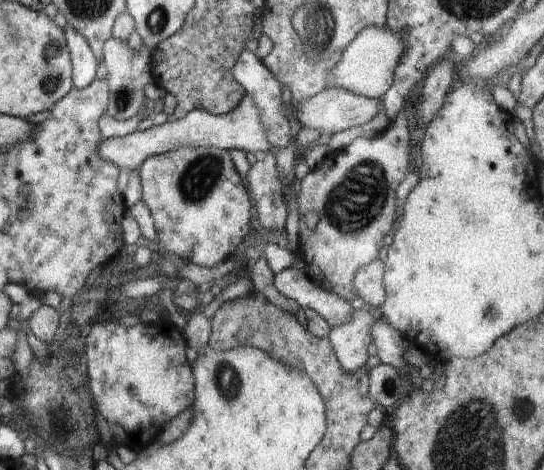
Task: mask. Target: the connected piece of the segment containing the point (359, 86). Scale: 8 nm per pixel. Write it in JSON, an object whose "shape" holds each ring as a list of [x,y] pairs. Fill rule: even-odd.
{"shape":[[[367,26],[343,50],[335,66],[327,74],[329,88],[343,88],[365,98],[383,98],[395,80],[395,69],[403,56],[403,40],[399,32],[389,32],[386,26]]]}

